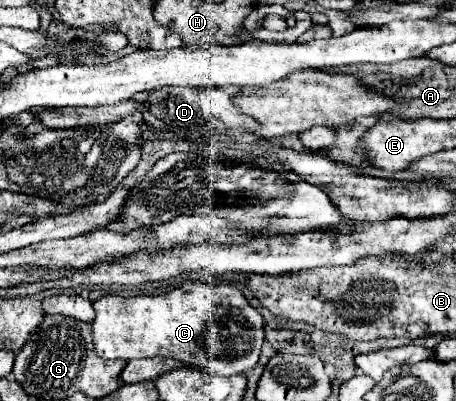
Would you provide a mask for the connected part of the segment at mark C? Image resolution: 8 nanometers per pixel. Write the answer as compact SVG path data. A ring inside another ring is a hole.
M183 284L159 296L103 296L93 302L95 350L103 358L173 358L211 374L241 374L259 360L263 318L233 286ZM231 360L231 362L227 362Z

